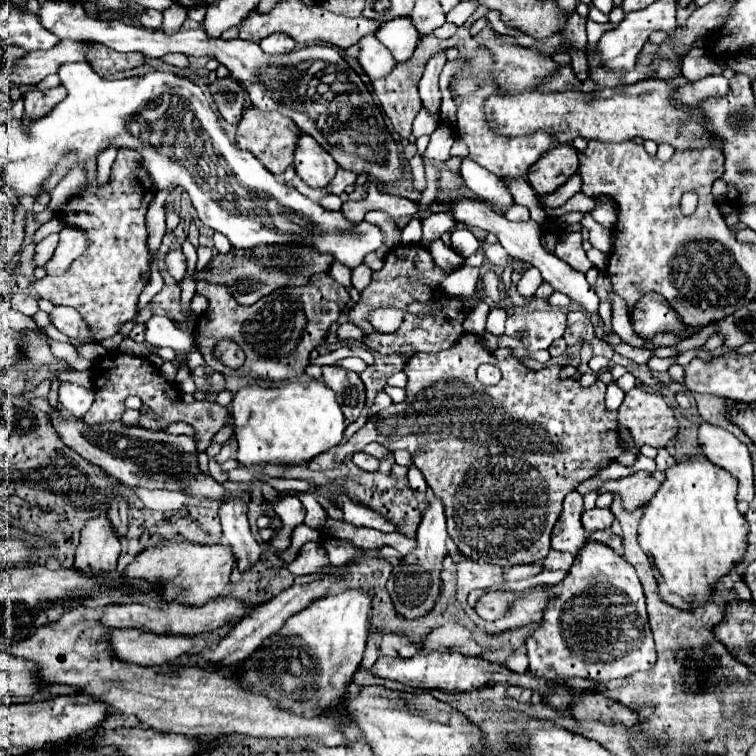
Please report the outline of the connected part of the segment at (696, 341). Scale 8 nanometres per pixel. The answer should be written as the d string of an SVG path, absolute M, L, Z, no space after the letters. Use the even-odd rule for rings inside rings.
M711 323L704 327L699 333L692 335L689 338L684 339L681 343L673 346L672 348L676 351L676 358L678 355L684 353L685 351L695 349L703 346L706 341L716 333L716 328L714 323Z

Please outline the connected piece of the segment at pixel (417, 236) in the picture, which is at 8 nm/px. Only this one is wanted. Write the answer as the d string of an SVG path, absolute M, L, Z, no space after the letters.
M413 219L403 231L401 231L401 243L411 245L411 243L421 243L422 223L419 219Z

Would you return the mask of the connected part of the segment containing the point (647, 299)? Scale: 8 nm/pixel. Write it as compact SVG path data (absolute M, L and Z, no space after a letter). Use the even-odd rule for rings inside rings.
M649 293L637 303L635 311L631 313L631 323L633 323L635 333L643 339L645 337L651 339L657 333L683 331L683 323L679 321L677 313L657 293Z

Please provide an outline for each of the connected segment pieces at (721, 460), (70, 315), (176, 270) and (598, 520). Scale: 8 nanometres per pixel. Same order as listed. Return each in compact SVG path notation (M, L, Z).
M701 423L698 445L703 455L737 479L737 501L753 501L753 465L745 443L717 425Z
M53 307L49 317L51 317L51 323L59 331L63 331L67 337L85 337L87 335L81 315L71 307Z
M175 247L167 253L165 257L165 263L167 263L167 271L175 277L175 281L181 281L185 277L185 271L187 271L187 265L185 265L185 255L181 251L181 247Z
M589 509L583 513L583 527L589 533L597 531L597 529L609 529L613 523L613 513L609 509Z

